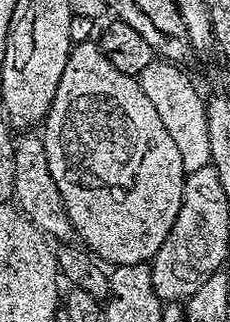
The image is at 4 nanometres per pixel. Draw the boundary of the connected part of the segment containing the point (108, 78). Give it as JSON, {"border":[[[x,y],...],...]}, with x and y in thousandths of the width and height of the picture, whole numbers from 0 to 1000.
{"border":[[[409,124],[348,140],[339,130],[283,196],[283,220],[265,220],[265,258],[248,258],[248,295],[230,295],[178,422],[196,481],[213,481],[213,531],[230,531],[248,593],[283,618],[283,655],[300,655],[326,736],[470,826],[652,814],[700,755],[717,755],[717,730],[752,717],[770,655],[787,655],[804,540],[787,469],[770,469],[770,444],[717,407],[717,382],[700,382],[600,248],[543,233],[543,220],[509,220]]]}

